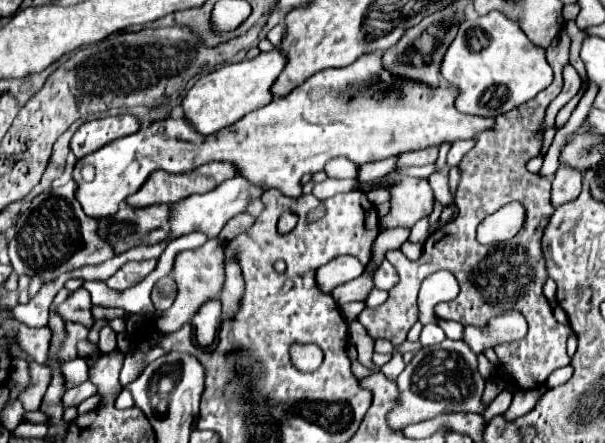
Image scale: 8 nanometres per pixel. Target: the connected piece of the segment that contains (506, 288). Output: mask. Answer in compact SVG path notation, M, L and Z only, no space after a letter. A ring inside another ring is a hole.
M561 32L553 44L547 48L547 62L551 64L553 72L555 72L555 80L549 88L545 88L543 92L539 92L533 100L501 114L495 118L495 130L491 132L483 132L477 140L477 144L465 154L465 158L461 160L459 168L461 168L461 184L457 188L457 194L455 194L455 204L459 208L459 216L441 226L439 230L435 230L423 244L423 254L419 260L411 262L407 260L399 250L391 250L387 252L387 260L395 266L397 274L399 274L399 284L389 290L389 298L385 304L381 304L379 308L375 310L369 310L365 308L361 314L359 314L359 322L367 328L369 336L371 338L385 338L389 342L393 342L395 346L401 344L403 340L406 340L407 334L410 328L418 321L418 305L417 305L417 292L419 292L419 284L433 272L437 270L449 270L459 286L461 286L461 292L455 300L449 300L449 302L439 302L435 306L435 314L437 318L443 318L443 320L455 320L455 322L461 322L463 326L477 326L477 328L483 328L489 324L489 320L497 314L503 314L505 310L519 310L525 320L527 320L527 334L525 338L521 340L515 340L515 342L503 342L503 344L497 344L495 346L495 354L499 358L499 366L497 366L497 376L499 378L513 378L513 384L521 390L531 390L535 386L541 386L545 384L547 376L561 368L561 366L567 366L571 362L571 358L567 356L567 350L565 350L565 342L567 342L567 336L569 336L569 326L565 324L559 324L553 316L553 310L547 302L547 298L543 296L543 284L545 280L549 278L547 274L547 266L545 266L545 256L541 252L541 236L543 236L543 230L545 230L545 222L549 222L549 216L553 216L555 208L551 204L551 182L547 178L539 178L539 176L533 176L527 172L525 164L527 160L535 158L541 150L541 138L537 136L537 128L543 120L543 114L545 114L545 108L547 104L561 92L561 86L563 86L563 68L569 64L569 36L565 32ZM507 202L521 202L525 206L525 224L521 228L521 232L517 232L517 236L505 244L497 244L497 246L483 246L477 242L477 226L481 224L481 220L489 214L493 214L497 208L505 206Z

